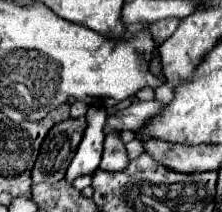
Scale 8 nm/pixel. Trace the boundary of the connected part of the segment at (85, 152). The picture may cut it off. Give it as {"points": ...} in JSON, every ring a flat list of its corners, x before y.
{"points":[[97,106,89,108,87,112,89,126,85,130,85,136,77,148,73,162,67,168,67,174,65,174,67,184,73,184,75,178,93,174,95,168,99,168,99,160,103,154,103,140,105,140,105,134,103,134,105,120,107,120,107,114,103,108,97,108]]}

